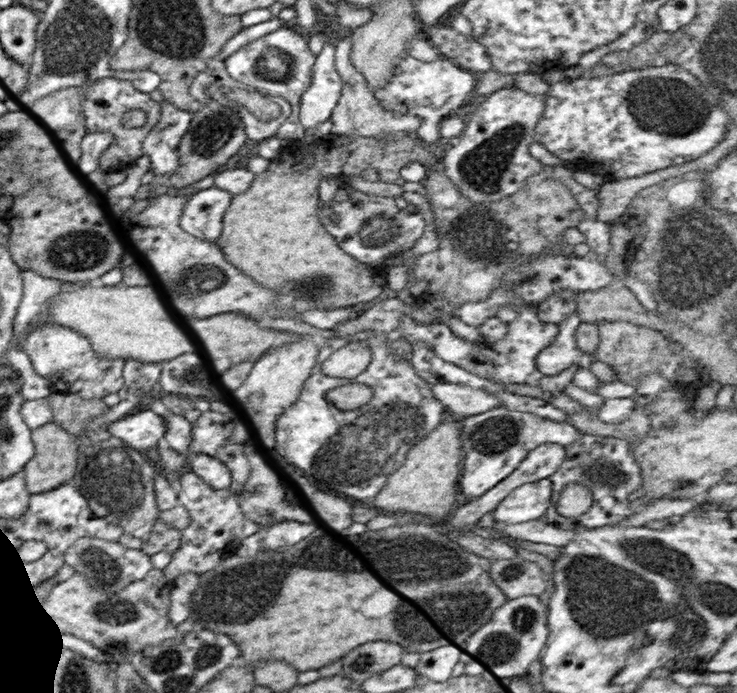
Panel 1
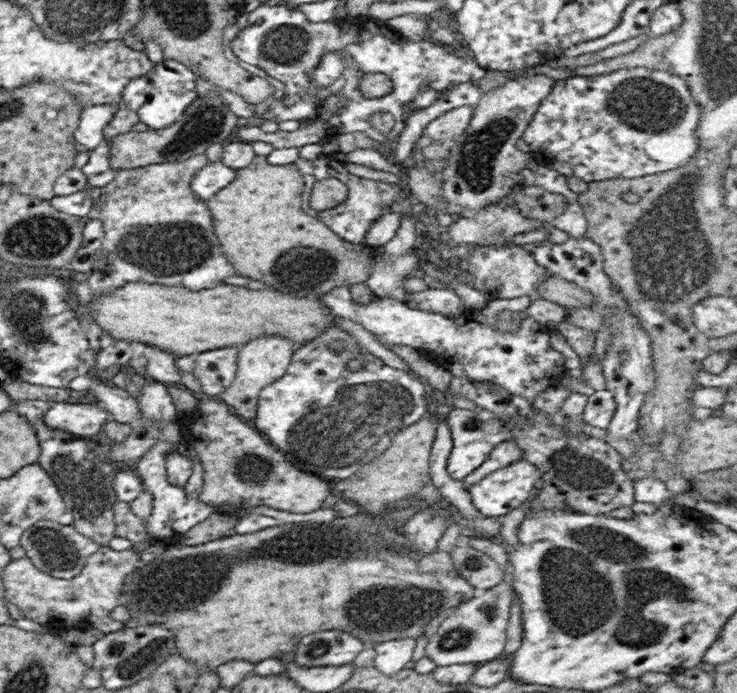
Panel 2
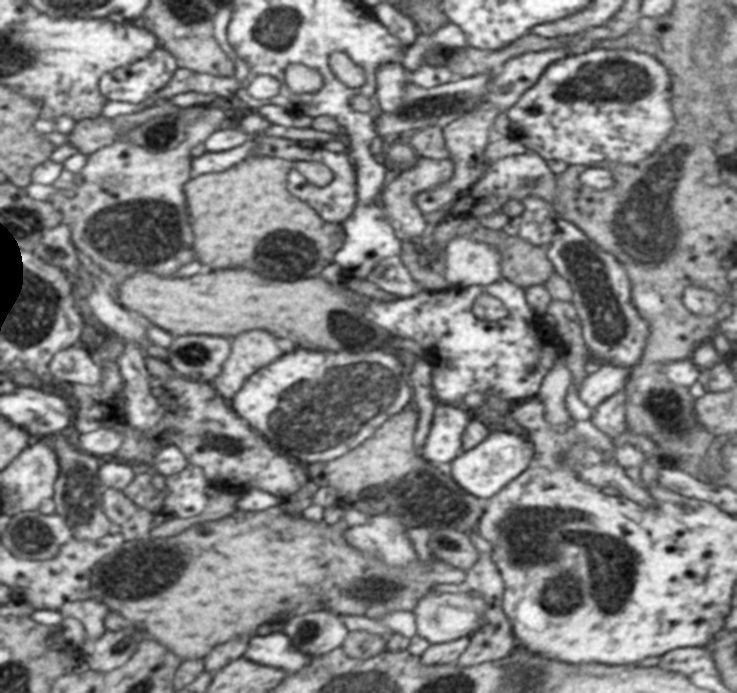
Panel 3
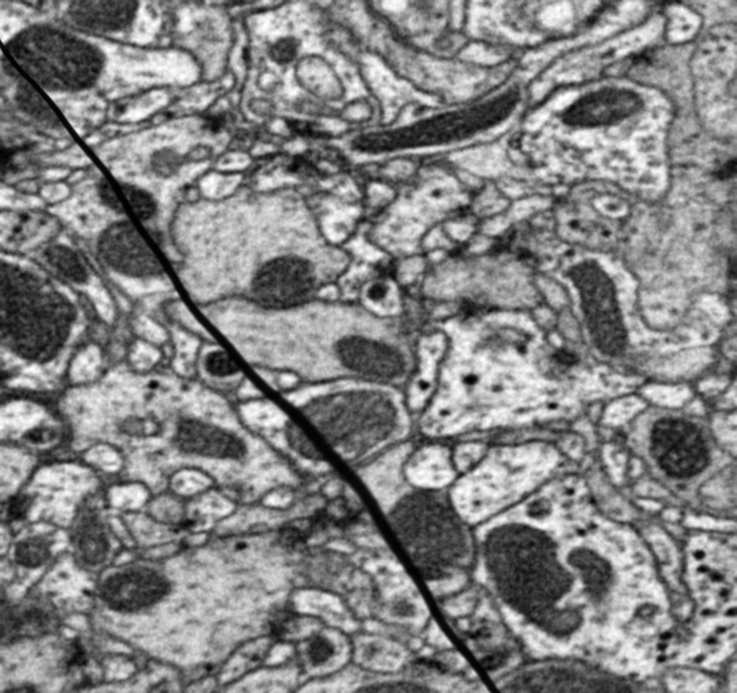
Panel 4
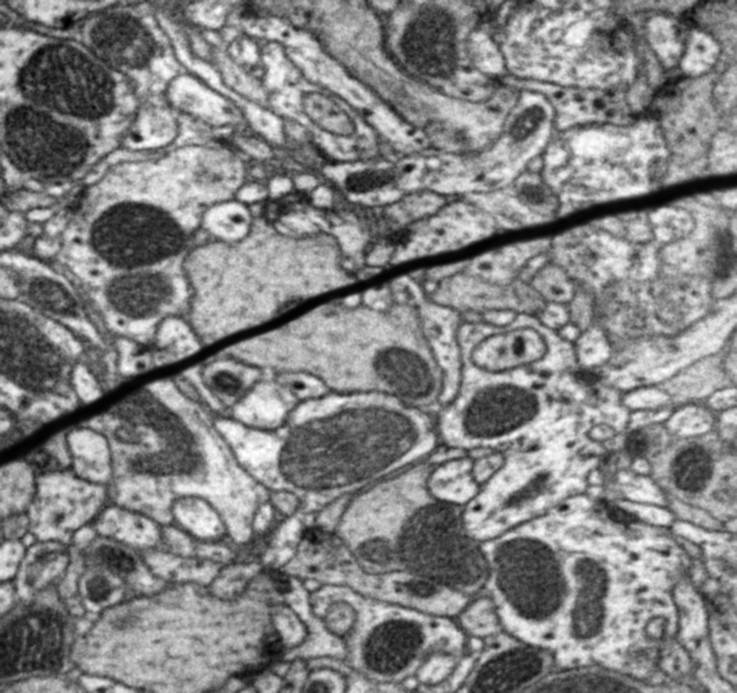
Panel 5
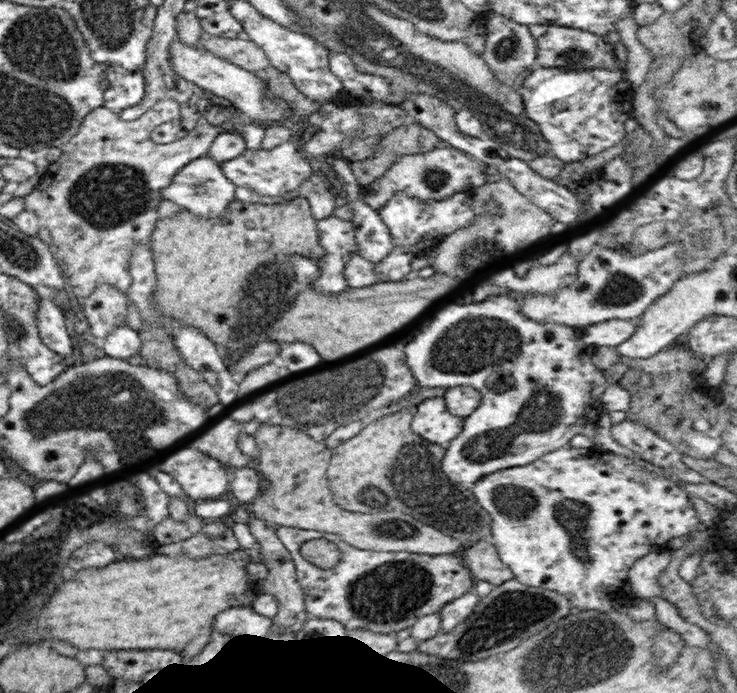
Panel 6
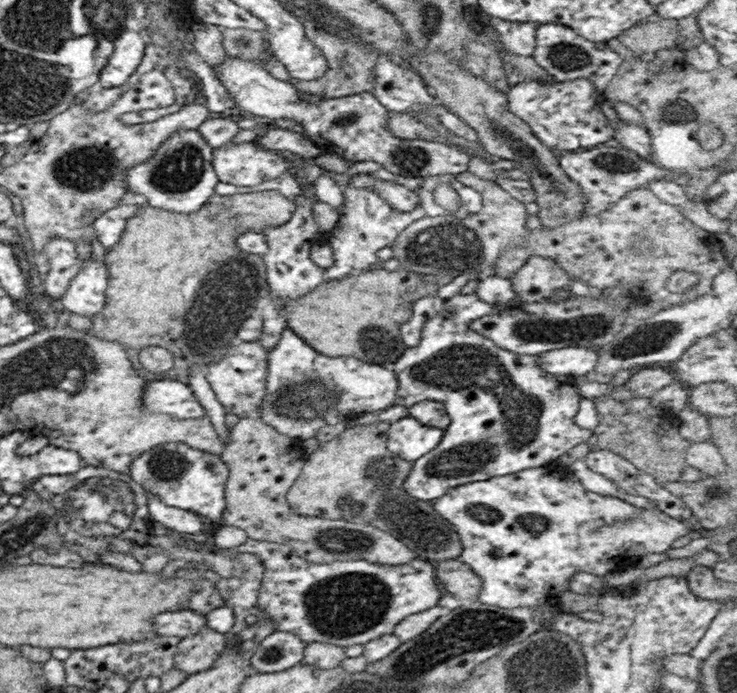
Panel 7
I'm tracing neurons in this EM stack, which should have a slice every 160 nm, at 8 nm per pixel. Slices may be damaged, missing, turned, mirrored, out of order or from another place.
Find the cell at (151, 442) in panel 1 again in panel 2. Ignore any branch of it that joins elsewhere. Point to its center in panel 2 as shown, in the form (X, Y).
(81, 421)

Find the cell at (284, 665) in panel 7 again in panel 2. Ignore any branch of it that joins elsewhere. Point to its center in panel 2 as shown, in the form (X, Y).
(322, 649)

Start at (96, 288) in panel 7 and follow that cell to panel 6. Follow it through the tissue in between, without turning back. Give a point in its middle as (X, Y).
(124, 342)

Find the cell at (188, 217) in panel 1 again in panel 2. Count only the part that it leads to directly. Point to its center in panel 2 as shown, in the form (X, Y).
(204, 186)

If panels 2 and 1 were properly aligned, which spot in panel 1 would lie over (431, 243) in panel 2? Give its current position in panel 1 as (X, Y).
(440, 257)

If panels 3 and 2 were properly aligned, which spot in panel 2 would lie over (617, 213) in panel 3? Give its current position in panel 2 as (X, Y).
(630, 234)

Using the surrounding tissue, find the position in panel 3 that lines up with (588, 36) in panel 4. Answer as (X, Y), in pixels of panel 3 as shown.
(576, 13)

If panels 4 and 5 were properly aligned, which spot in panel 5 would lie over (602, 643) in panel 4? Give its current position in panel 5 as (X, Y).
(619, 654)

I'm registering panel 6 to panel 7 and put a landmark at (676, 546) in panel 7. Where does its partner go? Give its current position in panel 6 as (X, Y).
(709, 523)

